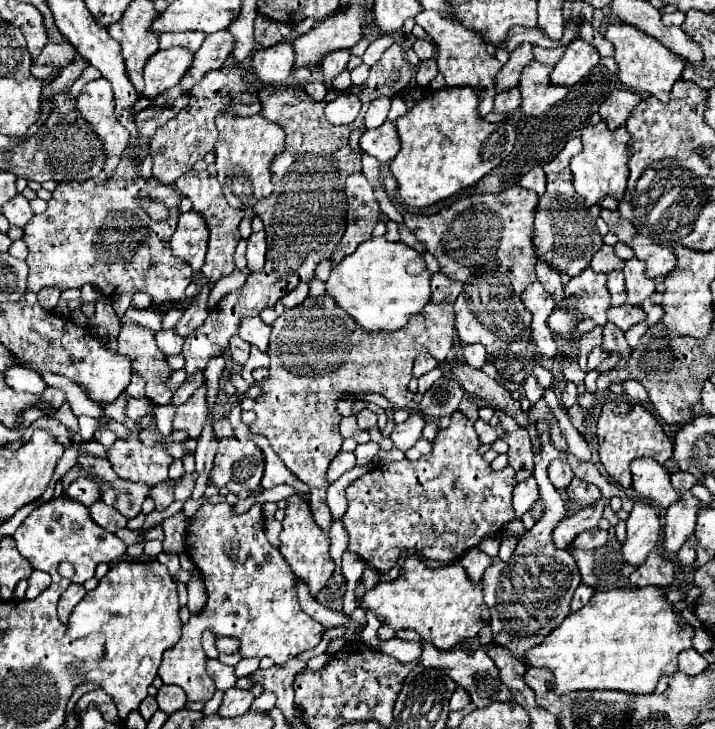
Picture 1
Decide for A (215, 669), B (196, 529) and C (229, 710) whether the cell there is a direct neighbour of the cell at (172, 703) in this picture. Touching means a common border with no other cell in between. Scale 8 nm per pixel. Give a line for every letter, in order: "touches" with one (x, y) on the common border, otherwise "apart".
A: apart
B: touches (180, 688)
C: apart

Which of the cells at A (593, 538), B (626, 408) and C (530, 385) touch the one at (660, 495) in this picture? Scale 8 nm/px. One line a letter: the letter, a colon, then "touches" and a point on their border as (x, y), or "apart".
A: apart
B: touches (637, 458)
C: apart

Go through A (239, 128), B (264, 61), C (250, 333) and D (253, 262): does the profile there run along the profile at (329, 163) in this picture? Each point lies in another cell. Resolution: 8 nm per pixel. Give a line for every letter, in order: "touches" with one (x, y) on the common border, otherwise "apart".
A: touches (274, 157)
B: touches (275, 84)
C: touches (242, 317)
D: touches (265, 253)

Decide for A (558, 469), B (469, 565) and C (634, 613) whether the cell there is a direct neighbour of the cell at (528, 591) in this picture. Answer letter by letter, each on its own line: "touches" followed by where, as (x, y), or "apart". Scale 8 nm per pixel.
A: touches (548, 475)
B: touches (484, 571)
C: touches (545, 636)

